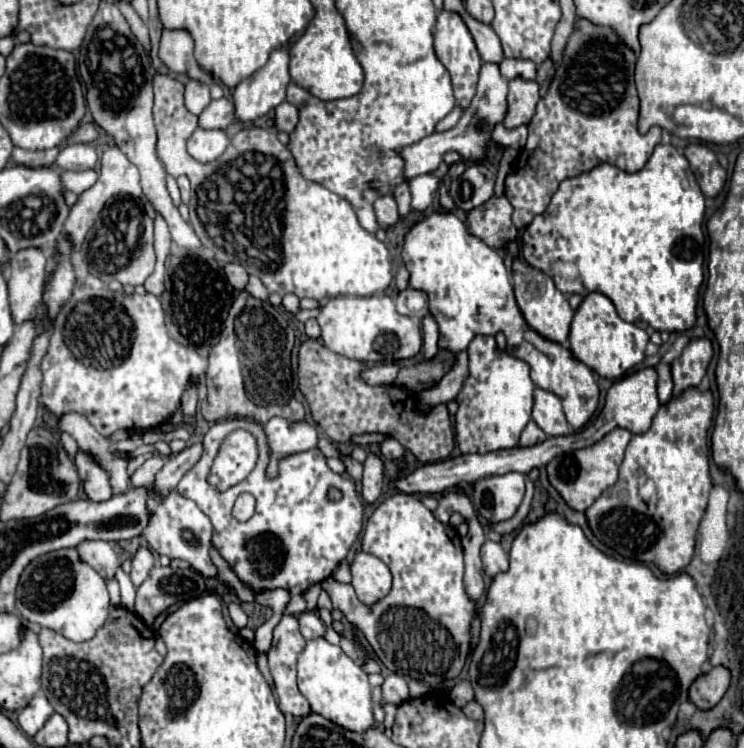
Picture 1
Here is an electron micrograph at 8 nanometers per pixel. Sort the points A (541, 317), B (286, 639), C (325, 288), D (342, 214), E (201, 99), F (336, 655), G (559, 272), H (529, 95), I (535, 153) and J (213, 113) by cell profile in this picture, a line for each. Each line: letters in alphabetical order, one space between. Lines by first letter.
A
B
C D
E
F
G
H
I
J

